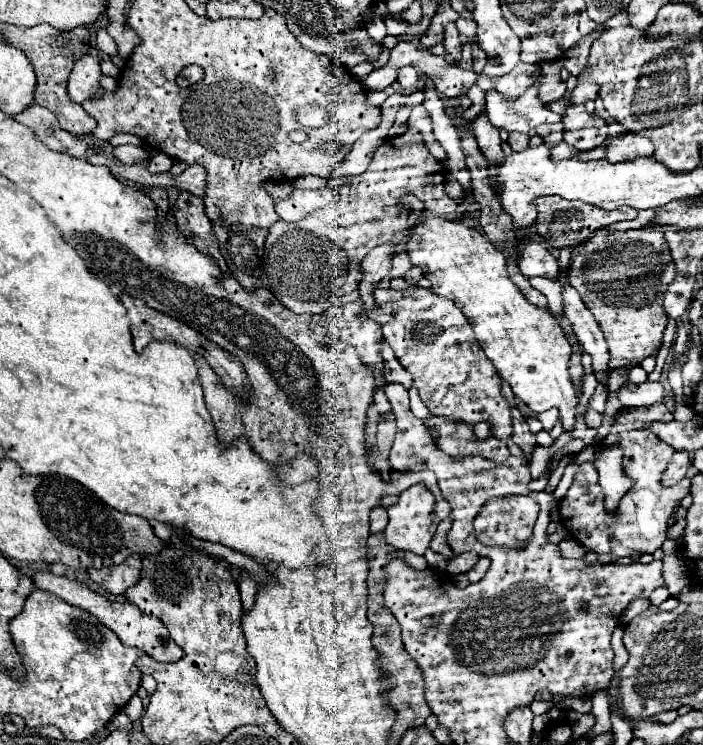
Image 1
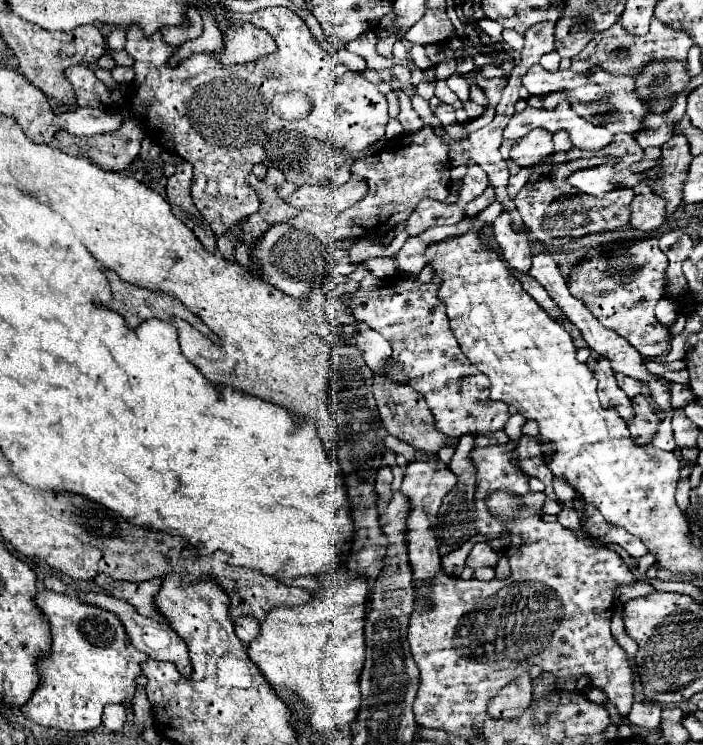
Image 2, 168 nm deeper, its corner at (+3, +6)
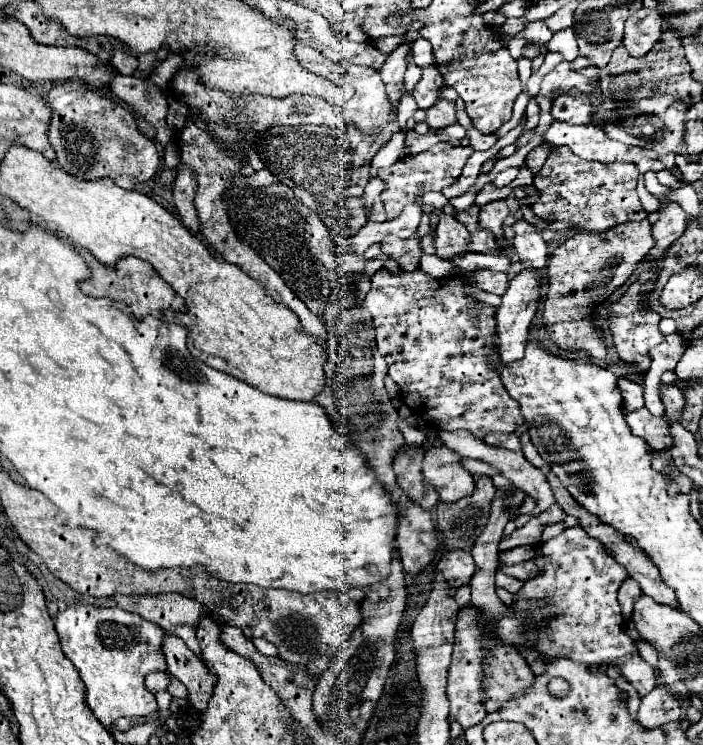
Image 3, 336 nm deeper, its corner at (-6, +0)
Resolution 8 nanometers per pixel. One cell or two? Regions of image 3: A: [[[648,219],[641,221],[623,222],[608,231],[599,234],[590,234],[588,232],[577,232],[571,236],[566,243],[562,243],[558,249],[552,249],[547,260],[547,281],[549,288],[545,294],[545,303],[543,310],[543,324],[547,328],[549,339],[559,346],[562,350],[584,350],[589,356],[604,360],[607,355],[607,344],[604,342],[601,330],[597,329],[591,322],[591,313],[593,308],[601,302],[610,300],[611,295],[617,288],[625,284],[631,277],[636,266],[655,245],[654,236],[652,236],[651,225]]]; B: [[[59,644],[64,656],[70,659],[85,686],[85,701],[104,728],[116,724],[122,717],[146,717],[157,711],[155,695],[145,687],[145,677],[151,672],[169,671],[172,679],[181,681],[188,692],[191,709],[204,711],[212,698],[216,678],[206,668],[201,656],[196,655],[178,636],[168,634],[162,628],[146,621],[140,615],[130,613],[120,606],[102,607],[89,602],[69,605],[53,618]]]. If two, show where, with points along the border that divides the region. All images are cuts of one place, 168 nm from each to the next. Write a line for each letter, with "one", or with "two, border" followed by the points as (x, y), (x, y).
A: one
B: two, border (164, 632), (160, 648), (167, 669)

